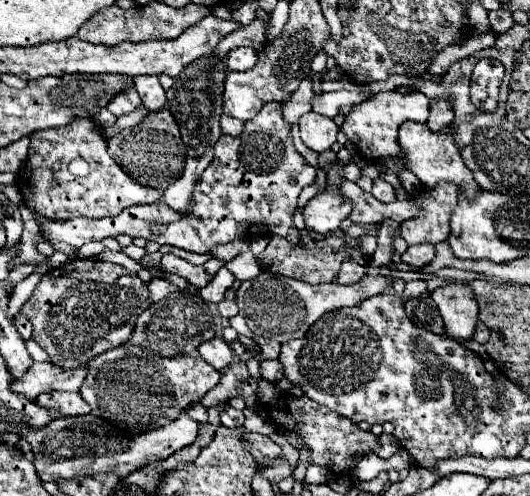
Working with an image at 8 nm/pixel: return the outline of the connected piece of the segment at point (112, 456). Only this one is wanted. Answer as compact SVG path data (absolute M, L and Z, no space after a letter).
M93 414L87 416L71 416L71 418L59 418L49 422L45 428L31 432L25 436L25 440L33 446L35 454L35 468L41 480L61 480L71 478L77 474L99 474L99 472L115 472L119 476L127 476L141 468L143 464L151 460L163 460L171 454L175 454L179 448L185 448L195 442L199 432L199 424L183 414L175 422L145 432L141 436L113 436L111 428L105 426L105 420L95 418Z

